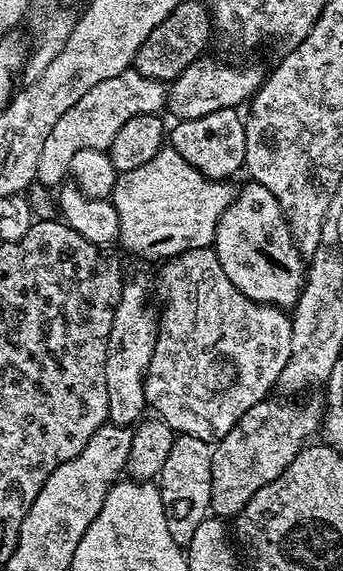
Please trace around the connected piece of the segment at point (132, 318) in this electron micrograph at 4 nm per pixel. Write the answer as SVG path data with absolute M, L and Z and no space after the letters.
M142 279L125 281L122 296L118 300L118 308L114 312L114 324L110 332L110 340L106 344L106 408L108 422L114 426L135 427L145 417L148 402L143 392L144 377L148 374L150 356L154 356L156 331L158 329L158 310L152 307L148 299L148 286Z

